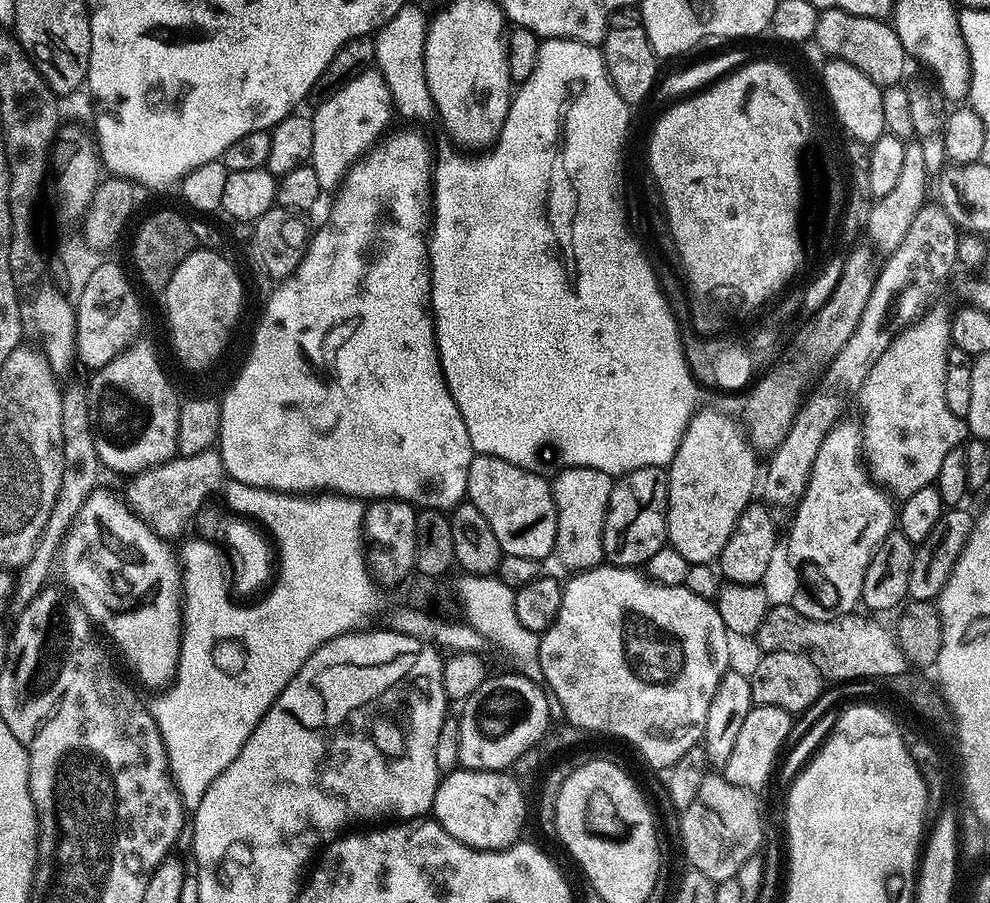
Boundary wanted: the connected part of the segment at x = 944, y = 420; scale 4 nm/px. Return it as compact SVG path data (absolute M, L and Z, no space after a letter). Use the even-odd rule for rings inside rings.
M921 318L916 323L910 325L905 332L899 332L894 338L894 342L890 342L890 346L886 346L886 350L882 354L882 358L878 358L878 362L874 362L874 366L870 366L870 374L866 374L863 384L860 386L858 399L860 399L860 408L864 411L864 420L862 419L862 452L866 457L870 467L870 474L876 482L887 488L893 497L903 498L910 494L916 493L917 490L930 488L935 485L938 478L938 470L942 466L942 461L946 459L946 454L950 454L950 450L961 447L969 439L970 433L968 425L961 417L955 416L950 410L950 406L946 406L946 394L944 390L944 378L946 376L946 366L948 365L948 350L950 341L948 339L948 320L928 320L929 318Z

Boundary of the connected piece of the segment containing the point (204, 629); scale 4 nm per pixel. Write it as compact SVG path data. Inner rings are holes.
M229 479L223 485L222 499L232 500L233 506L244 512L256 512L260 516L264 516L264 520L268 520L268 524L272 524L272 532L276 532L276 536L280 536L280 544L284 547L284 580L280 580L280 589L276 591L276 596L272 596L272 600L268 600L268 604L264 604L264 608L260 608L256 612L236 612L236 608L228 608L228 600L224 600L222 582L218 582L214 578L214 561L208 548L208 540L193 538L181 546L180 552L178 548L178 565L179 571L182 573L180 664L170 683L157 695L161 696L156 701L151 701L150 711L160 731L164 750L168 755L168 770L172 775L172 783L176 785L176 790L180 794L180 803L188 810L194 810L198 806L198 802L202 802L202 794L206 794L206 790L214 782L214 778L218 778L218 774L222 774L222 770L226 770L226 766L230 766L230 762L234 762L234 758L238 758L238 750L242 750L242 746L246 742L246 738L250 738L254 726L258 726L258 722L262 722L266 710L270 710L270 706L278 698L278 694L282 694L282 690L286 690L290 678L294 678L298 674L298 670L302 670L306 658L310 658L310 654L314 654L314 650L318 650L326 642L330 642L342 634L367 629L371 625L368 623L371 622L372 615L380 608L380 592L376 589L375 582L372 581L374 572L370 567L369 557L366 555L365 501L352 495L329 490L321 491L319 494L276 492L272 488L246 486L233 479Z

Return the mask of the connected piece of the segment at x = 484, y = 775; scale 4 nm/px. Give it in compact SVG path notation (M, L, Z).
M461 767L447 773L436 787L431 815L442 825L446 834L458 838L471 848L483 852L498 852L510 848L521 839L524 819L528 816L528 804L524 792L515 780L515 775L507 771L477 772L475 768Z

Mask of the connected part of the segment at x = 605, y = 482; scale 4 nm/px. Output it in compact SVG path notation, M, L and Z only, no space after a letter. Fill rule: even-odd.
M562 468L551 477L550 483L558 514L555 559L560 559L566 567L572 568L568 570L573 573L582 572L586 568L599 568L601 564L605 563L604 523L614 483L613 477L606 475L602 470L594 470L593 468Z

